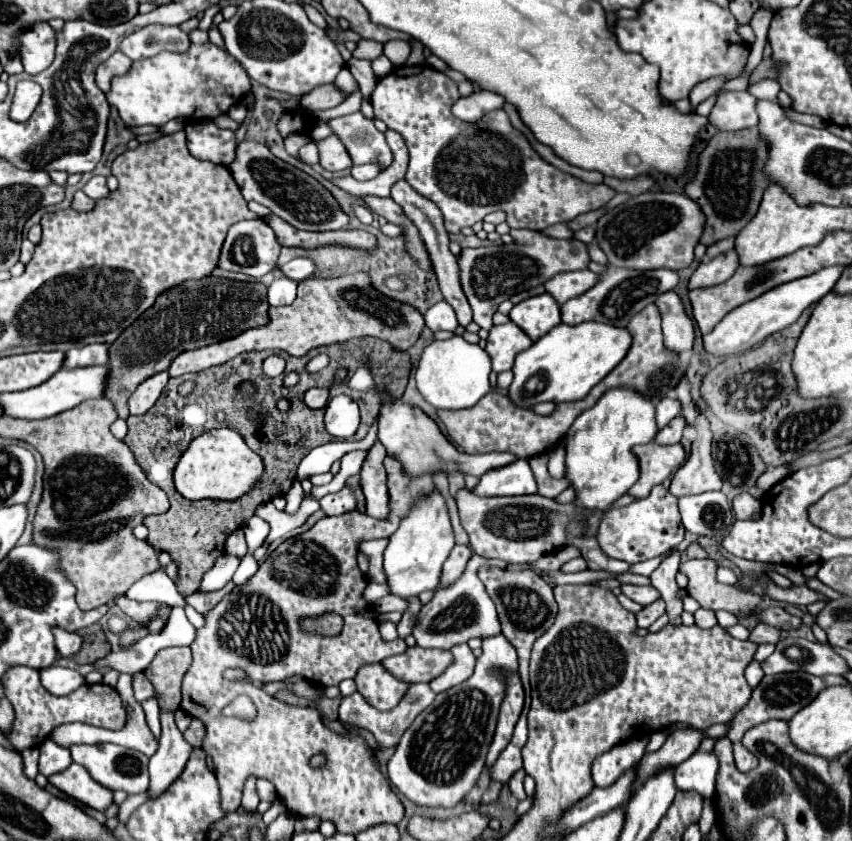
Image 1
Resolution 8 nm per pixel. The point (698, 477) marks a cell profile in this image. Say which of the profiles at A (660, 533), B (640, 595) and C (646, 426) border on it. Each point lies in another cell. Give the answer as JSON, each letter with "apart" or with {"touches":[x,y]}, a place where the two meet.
{"A":{"touches":[672,494]},"B":"apart","C":"apart"}

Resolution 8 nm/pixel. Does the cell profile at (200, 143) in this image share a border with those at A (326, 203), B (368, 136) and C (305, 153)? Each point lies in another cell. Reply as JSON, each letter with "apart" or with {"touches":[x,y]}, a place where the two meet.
{"A":{"touches":[234,156]},"B":"apart","C":"apart"}

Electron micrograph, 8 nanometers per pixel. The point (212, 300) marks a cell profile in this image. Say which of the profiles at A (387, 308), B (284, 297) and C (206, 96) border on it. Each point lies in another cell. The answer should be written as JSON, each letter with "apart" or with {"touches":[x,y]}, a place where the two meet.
{"A":{"touches":[193,349]},"B":{"touches":[267,297]},"C":"apart"}

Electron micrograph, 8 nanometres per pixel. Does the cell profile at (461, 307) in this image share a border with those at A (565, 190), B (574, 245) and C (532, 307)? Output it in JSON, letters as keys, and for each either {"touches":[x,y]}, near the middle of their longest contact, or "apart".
{"A":{"touches":[430,201]},"B":{"touches":[463,289]},"C":"apart"}

